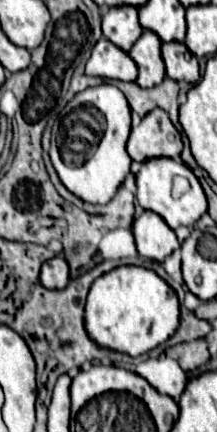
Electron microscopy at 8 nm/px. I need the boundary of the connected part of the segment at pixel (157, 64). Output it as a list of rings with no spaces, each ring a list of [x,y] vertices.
[[[144,31],[142,37],[130,49],[130,57],[138,65],[136,83],[144,89],[158,85],[166,77],[164,61],[160,55],[160,45],[162,45],[162,41],[158,41],[158,37],[154,37],[154,33]]]

